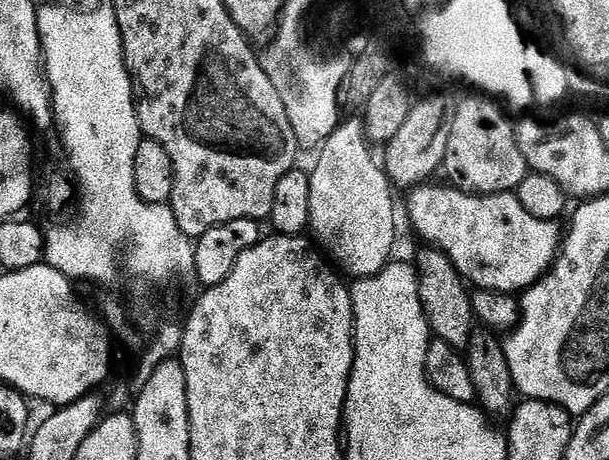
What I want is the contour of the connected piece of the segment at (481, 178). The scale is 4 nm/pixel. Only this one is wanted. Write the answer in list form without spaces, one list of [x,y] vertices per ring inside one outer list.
[[[467,98],[464,102],[460,101],[455,108],[453,132],[449,132],[449,148],[445,152],[441,170],[442,173],[447,173],[446,181],[454,189],[463,190],[466,194],[512,193],[518,191],[529,173],[525,156],[521,156],[521,148],[515,139],[515,126],[499,111],[500,103],[495,102],[490,102],[487,98]]]

